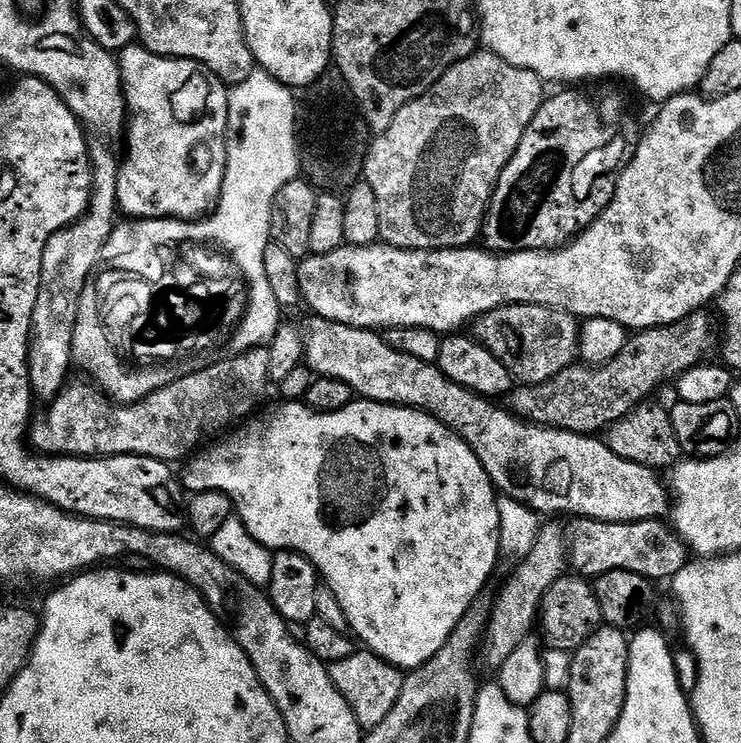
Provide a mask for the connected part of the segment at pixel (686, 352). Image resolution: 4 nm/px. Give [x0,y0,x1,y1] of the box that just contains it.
[506,311,708,436]

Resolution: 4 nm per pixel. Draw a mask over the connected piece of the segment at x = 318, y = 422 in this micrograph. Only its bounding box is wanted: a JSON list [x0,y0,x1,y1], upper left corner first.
[184,398,498,670]

